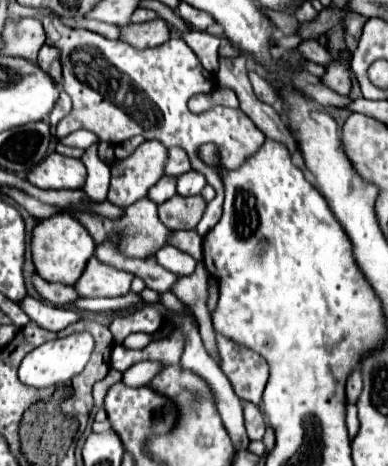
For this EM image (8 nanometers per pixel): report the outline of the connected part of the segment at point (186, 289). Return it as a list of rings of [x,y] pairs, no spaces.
[[[200,263],[192,275],[178,277],[178,281],[172,285],[170,291],[174,291],[174,295],[182,303],[192,307],[192,311],[200,323],[200,335],[206,345],[206,351],[212,351],[214,349],[214,331],[212,331],[208,309],[206,309],[206,293],[208,293],[206,281],[208,281],[208,271]]]

